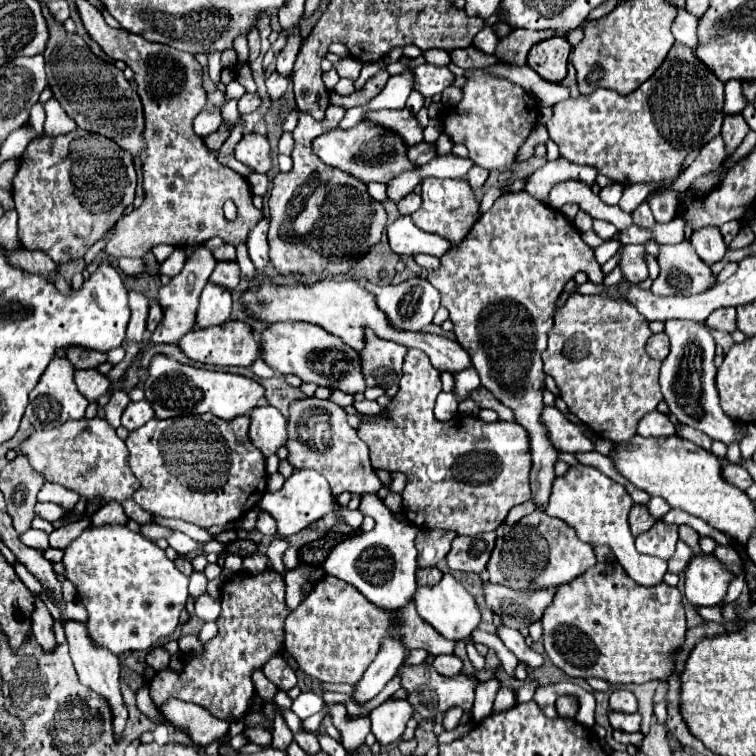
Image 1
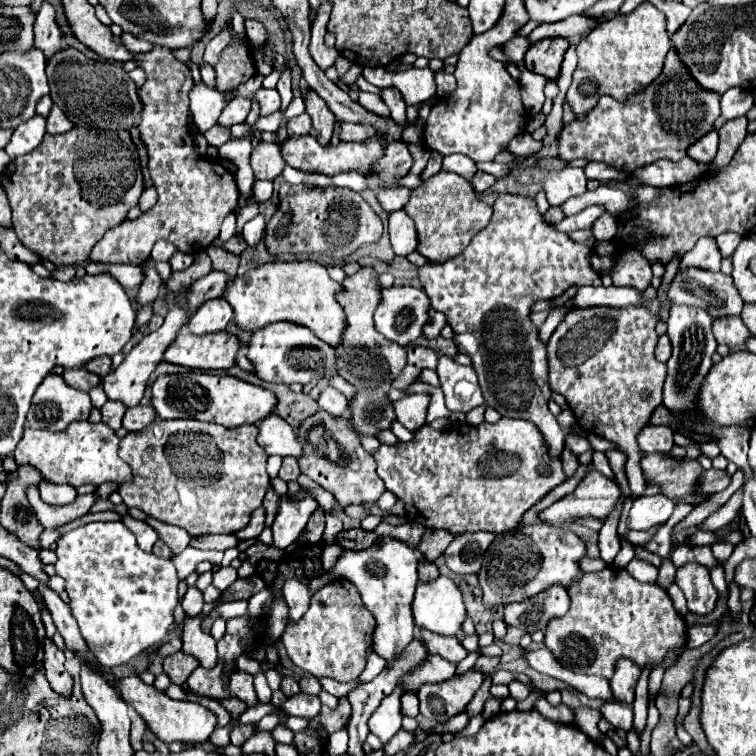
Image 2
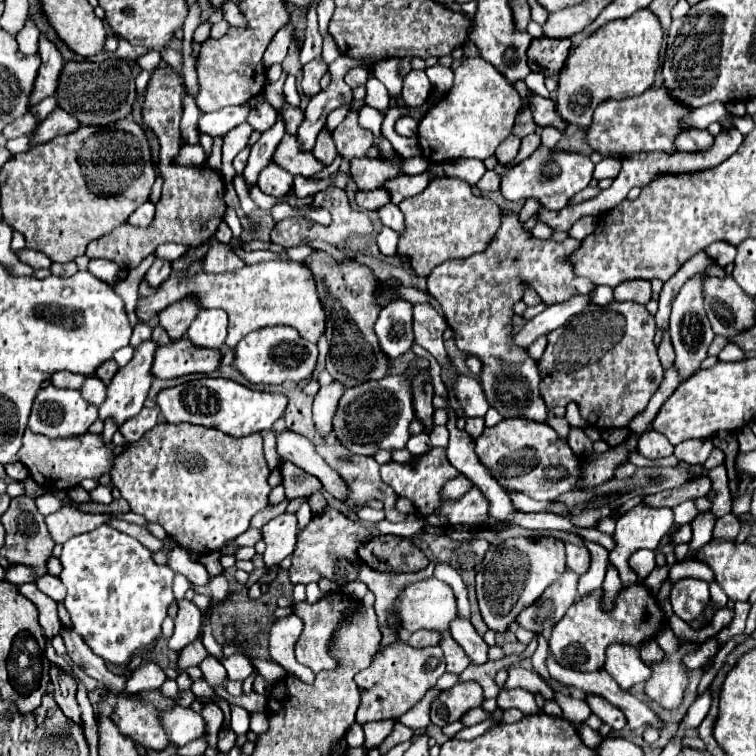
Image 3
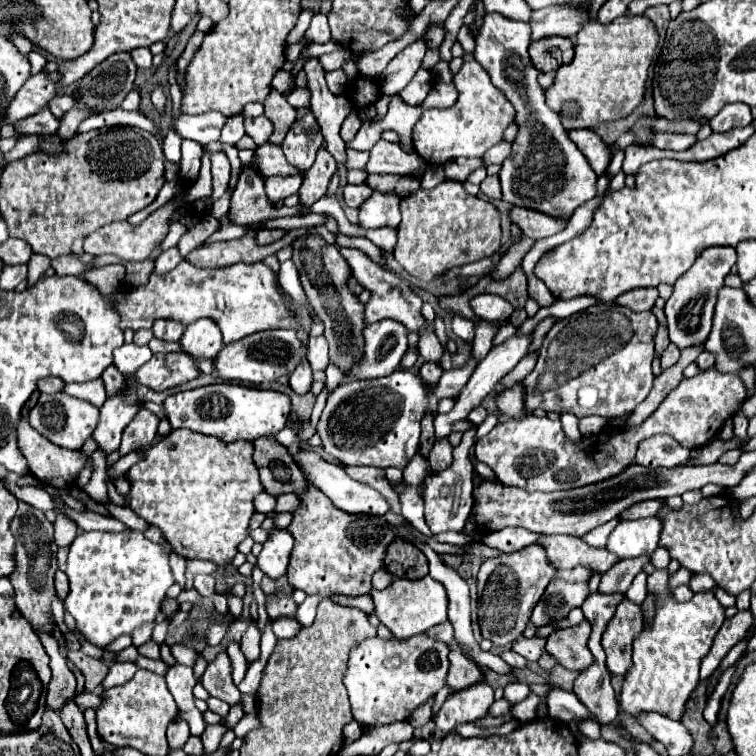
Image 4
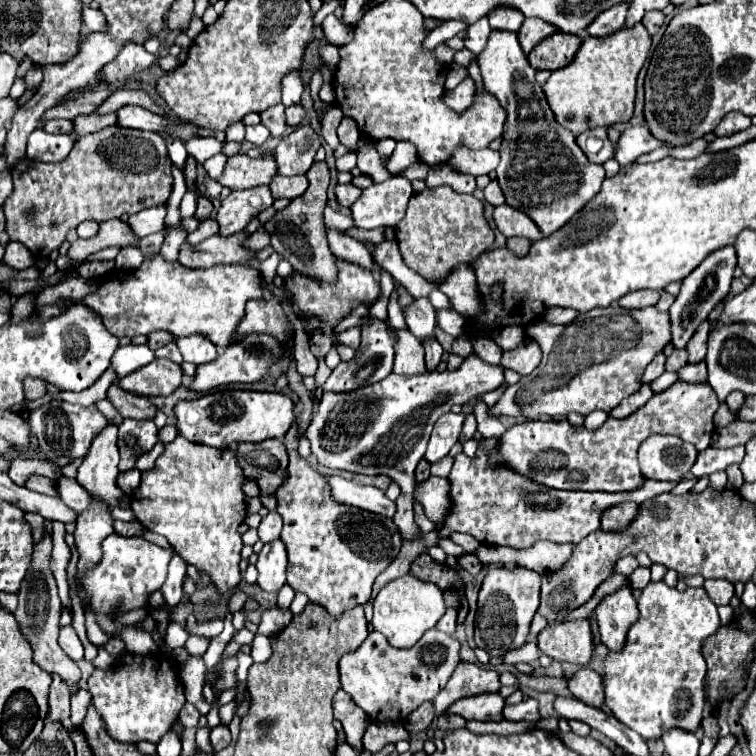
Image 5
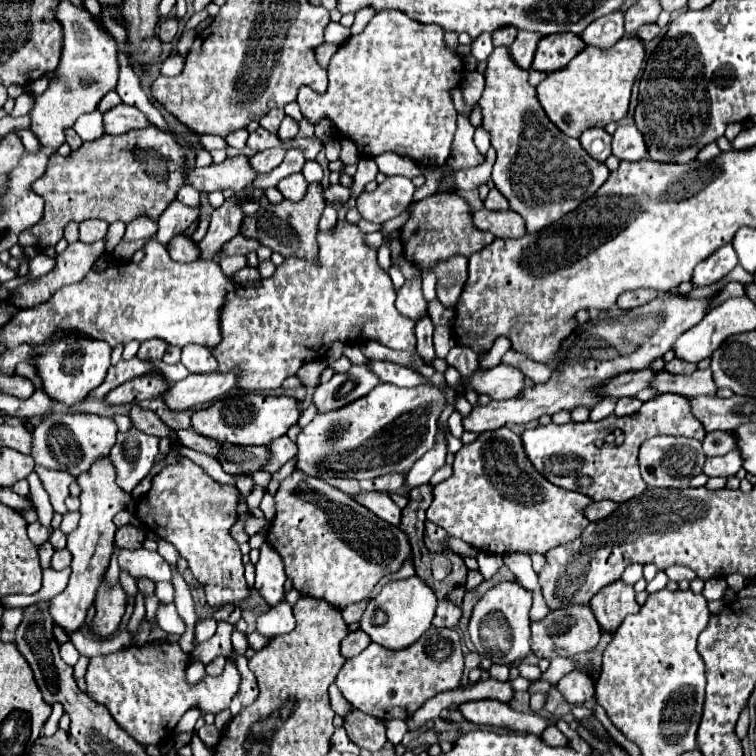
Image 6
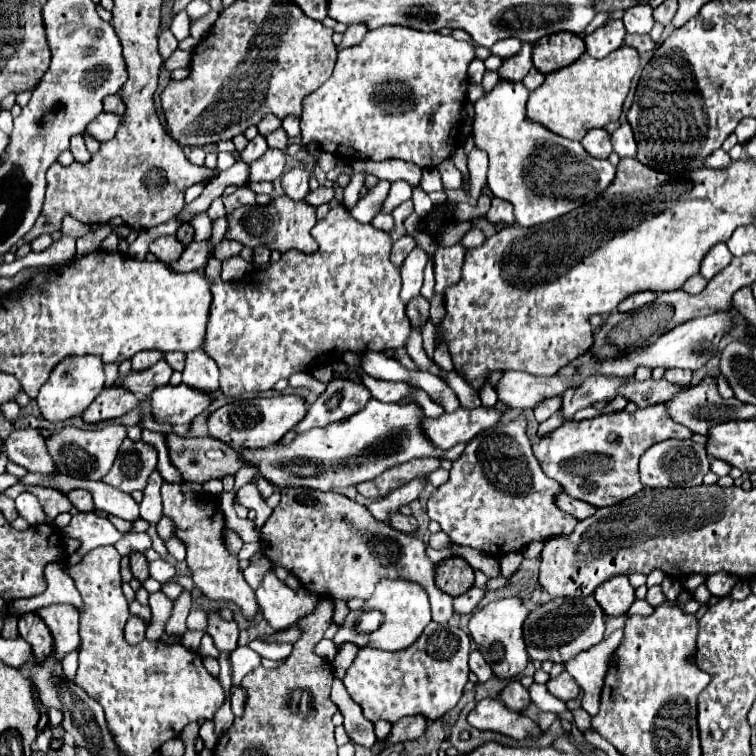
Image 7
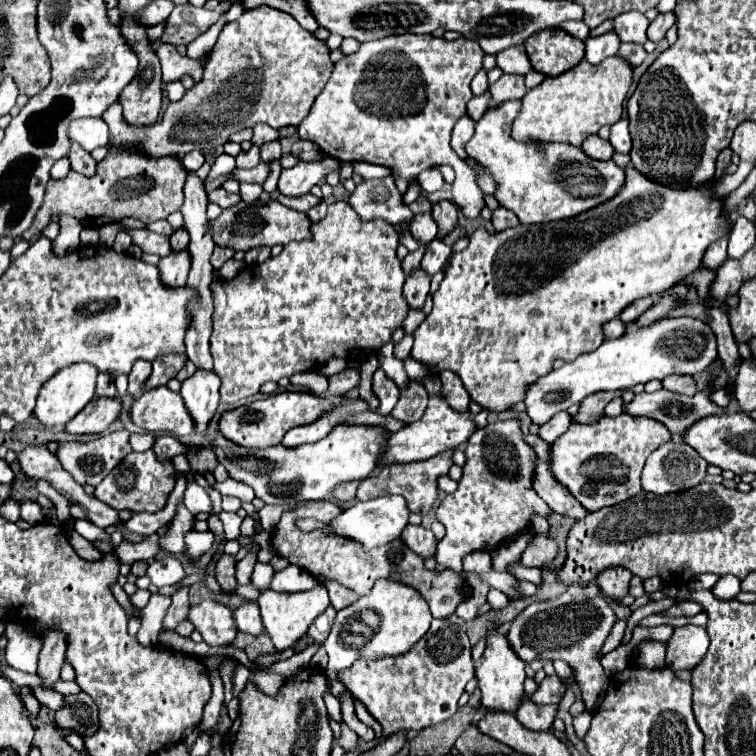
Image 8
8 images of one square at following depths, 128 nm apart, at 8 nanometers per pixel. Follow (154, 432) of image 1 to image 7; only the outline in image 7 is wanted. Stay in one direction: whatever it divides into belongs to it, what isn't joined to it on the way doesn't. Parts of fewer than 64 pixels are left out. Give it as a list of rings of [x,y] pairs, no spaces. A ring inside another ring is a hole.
[[[164,482],[162,484],[162,502],[164,502],[164,514],[170,516],[176,524],[176,538],[180,542],[184,542],[186,546],[186,562],[192,570],[192,578],[194,578],[194,584],[210,598],[210,600],[232,600],[240,606],[242,614],[246,620],[252,620],[256,614],[258,614],[258,602],[256,602],[256,596],[254,596],[254,590],[246,584],[240,568],[238,568],[238,558],[232,556],[226,546],[224,546],[224,540],[222,540],[222,528],[224,528],[224,514],[220,510],[220,504],[216,498],[208,498],[208,502],[204,506],[198,504],[200,496],[194,496],[194,498],[184,498],[182,496],[182,490],[180,490],[182,484],[168,484]]]

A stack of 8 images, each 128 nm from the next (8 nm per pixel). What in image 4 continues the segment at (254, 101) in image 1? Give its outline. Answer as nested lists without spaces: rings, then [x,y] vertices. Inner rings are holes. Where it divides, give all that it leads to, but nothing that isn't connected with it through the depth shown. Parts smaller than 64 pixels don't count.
[[[208,112],[200,116],[180,114],[178,118],[172,120],[172,128],[180,138],[188,138],[206,146],[208,142],[214,142],[220,138],[220,130],[226,124],[226,120],[228,118],[222,116],[220,112]]]

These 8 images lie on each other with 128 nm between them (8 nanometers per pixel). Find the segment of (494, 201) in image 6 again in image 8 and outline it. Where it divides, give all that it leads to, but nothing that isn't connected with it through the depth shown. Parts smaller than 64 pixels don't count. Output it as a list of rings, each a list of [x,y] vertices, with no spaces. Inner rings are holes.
[[[502,206],[492,212],[492,226],[494,226],[496,232],[502,232],[502,230],[506,230],[506,228],[514,228],[514,226],[518,226],[518,224],[520,224],[520,222],[518,222],[518,218],[514,216],[514,212],[510,212],[510,210],[502,208]]]

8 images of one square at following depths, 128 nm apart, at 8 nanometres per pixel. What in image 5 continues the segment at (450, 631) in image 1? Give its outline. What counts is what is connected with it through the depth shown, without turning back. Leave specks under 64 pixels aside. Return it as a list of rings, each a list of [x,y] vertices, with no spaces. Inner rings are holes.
[[[402,576],[388,582],[374,600],[374,618],[372,626],[376,632],[382,632],[390,646],[394,648],[412,648],[426,630],[434,628],[436,622],[446,612],[442,590],[436,584],[422,582],[416,576]]]

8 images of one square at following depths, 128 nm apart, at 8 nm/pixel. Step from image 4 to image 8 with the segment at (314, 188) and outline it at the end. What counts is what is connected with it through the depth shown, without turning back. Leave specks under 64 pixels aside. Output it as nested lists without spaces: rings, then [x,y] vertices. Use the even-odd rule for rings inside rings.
[[[270,200],[266,204],[258,206],[250,206],[246,202],[238,202],[226,210],[222,210],[222,214],[210,222],[212,232],[214,232],[214,244],[222,246],[222,248],[232,248],[232,250],[242,250],[248,252],[256,246],[274,246],[274,244],[282,244],[286,246],[288,242],[296,240],[308,240],[310,238],[310,220],[306,214],[290,210],[282,204],[278,204],[278,200]]]

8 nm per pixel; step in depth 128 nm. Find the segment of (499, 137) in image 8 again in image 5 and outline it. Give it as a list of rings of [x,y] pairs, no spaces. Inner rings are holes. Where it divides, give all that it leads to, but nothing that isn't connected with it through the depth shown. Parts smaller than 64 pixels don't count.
[[[494,30],[484,52],[478,56],[478,66],[486,92],[498,98],[508,114],[500,144],[500,164],[496,168],[506,204],[494,208],[494,224],[506,238],[524,236],[528,240],[540,240],[542,234],[550,236],[562,228],[592,196],[598,194],[606,172],[600,164],[590,162],[576,144],[572,132],[554,120],[542,86],[534,78],[536,70],[528,64],[516,32]]]

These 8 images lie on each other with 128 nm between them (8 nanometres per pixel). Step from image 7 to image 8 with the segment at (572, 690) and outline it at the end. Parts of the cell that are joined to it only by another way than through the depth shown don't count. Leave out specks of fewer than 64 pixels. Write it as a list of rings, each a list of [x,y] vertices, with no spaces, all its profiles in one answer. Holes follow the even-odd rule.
[[[546,676],[542,680],[542,684],[538,686],[538,690],[534,694],[530,694],[530,700],[534,700],[534,704],[558,704],[562,700],[564,694],[564,684],[560,682],[558,676]]]

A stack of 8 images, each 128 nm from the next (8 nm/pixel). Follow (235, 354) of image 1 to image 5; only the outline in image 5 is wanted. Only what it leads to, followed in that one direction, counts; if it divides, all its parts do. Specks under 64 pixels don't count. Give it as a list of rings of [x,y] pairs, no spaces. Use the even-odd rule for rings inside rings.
[[[156,358],[152,364],[134,370],[120,380],[120,388],[138,396],[168,396],[182,380],[182,370],[168,358]]]

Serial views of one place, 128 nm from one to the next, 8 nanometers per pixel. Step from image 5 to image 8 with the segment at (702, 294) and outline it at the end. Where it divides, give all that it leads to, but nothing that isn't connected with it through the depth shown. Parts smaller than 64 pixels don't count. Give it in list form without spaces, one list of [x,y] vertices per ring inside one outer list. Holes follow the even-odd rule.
[[[724,236],[724,238],[716,240],[714,244],[710,244],[710,248],[708,248],[706,254],[704,254],[702,264],[704,264],[706,268],[714,268],[714,270],[716,270],[716,268],[726,260],[726,244],[728,244],[728,236]]]

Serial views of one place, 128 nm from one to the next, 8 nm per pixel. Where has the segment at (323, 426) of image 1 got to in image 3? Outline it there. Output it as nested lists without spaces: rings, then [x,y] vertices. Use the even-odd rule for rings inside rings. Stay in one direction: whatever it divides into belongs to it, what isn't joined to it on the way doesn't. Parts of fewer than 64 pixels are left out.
[[[338,440],[334,442],[334,444],[318,444],[316,446],[316,450],[318,450],[318,454],[332,466],[332,468],[336,468],[340,474],[342,474],[342,478],[346,480],[346,484],[348,484],[348,488],[350,488],[350,496],[352,496],[352,500],[370,500],[370,498],[376,498],[376,500],[380,500],[380,502],[384,502],[384,512],[386,512],[386,520],[389,520],[393,523],[402,522],[404,518],[406,518],[406,514],[402,514],[402,512],[398,512],[396,510],[396,500],[398,500],[398,494],[386,484],[386,482],[382,482],[382,478],[380,478],[380,464],[374,460],[374,458],[366,458],[366,456],[354,456],[354,454],[350,454]]]

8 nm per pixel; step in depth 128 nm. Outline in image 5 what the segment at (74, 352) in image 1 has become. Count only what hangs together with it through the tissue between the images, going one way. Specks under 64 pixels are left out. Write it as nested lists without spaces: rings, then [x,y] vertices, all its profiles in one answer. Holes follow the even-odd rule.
[[[118,384],[114,388],[110,386],[108,390],[108,400],[114,404],[114,408],[122,414],[122,418],[132,418],[132,420],[154,420],[156,416],[156,406],[144,398],[136,396],[130,392],[124,392]]]

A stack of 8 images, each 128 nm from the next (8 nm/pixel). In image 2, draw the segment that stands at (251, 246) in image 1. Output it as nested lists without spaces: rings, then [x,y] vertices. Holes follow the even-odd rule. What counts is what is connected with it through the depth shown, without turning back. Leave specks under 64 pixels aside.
[[[258,214],[252,220],[248,220],[244,224],[244,228],[242,228],[242,234],[244,234],[246,244],[250,244],[250,246],[258,244],[260,238],[262,238],[262,234],[264,234],[264,228],[266,228],[266,222],[264,222],[264,216],[262,214]]]

